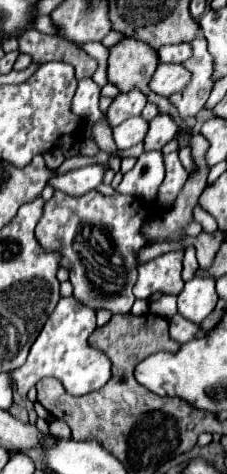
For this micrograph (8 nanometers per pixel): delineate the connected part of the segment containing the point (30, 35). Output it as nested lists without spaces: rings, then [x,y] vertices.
[[[29,28],[19,36],[19,52],[29,54],[35,62],[41,64],[51,60],[69,62],[75,66],[77,80],[85,76],[93,76],[97,68],[97,62],[91,56],[87,56],[87,52],[83,52],[79,46],[61,40],[59,36],[47,36],[35,28]]]

